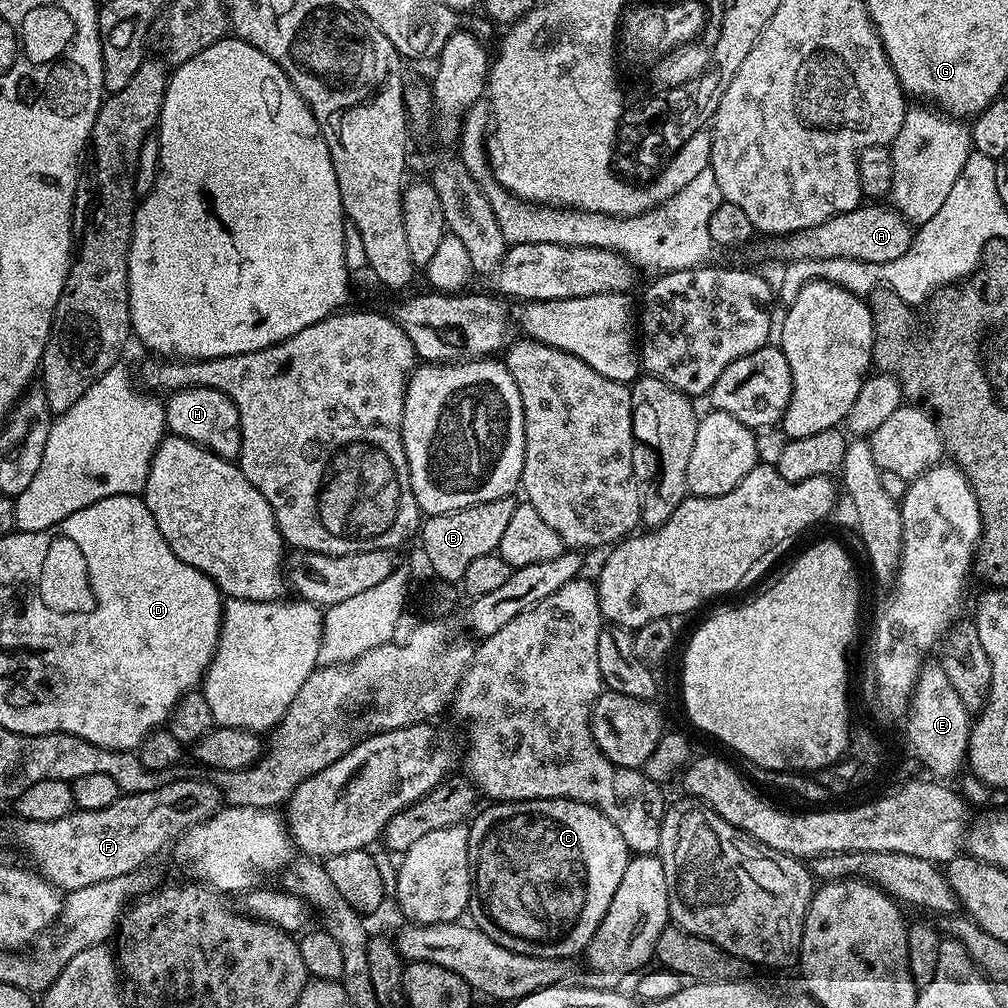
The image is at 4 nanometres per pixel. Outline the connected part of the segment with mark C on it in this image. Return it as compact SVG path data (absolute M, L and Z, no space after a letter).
M509 800L488 807L492 808L486 809L480 817L477 815L468 828L468 858L472 862L471 923L498 942L498 946L506 946L506 950L511 952L555 960L579 957L579 952L581 955L594 938L606 910L610 910L614 890L618 890L618 882L622 882L622 874L626 874L630 853L622 834L618 834L618 826L614 826L614 822L610 822L610 818L606 818L606 814L599 812L593 804L577 800Z

